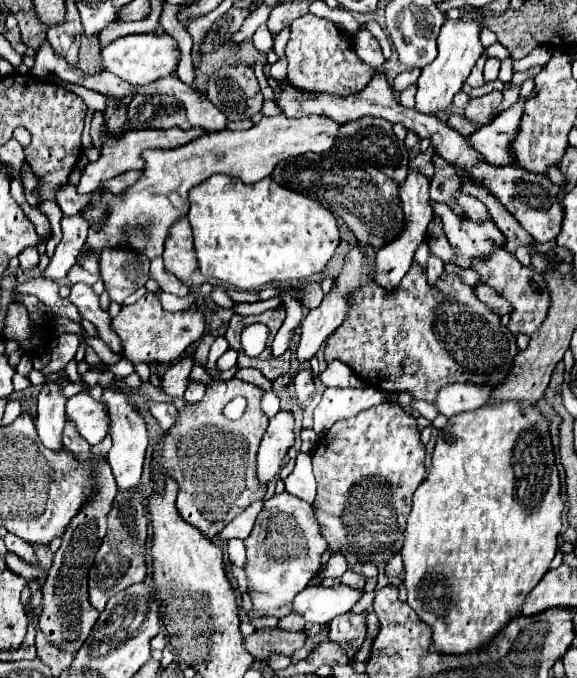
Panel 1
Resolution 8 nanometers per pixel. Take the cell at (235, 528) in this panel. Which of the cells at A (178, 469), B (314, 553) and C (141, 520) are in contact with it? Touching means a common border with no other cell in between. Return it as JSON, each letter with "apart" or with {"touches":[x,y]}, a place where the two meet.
{"A":{"touches":[239,513]},"B":{"touches":[255,521]},"C":"apart"}

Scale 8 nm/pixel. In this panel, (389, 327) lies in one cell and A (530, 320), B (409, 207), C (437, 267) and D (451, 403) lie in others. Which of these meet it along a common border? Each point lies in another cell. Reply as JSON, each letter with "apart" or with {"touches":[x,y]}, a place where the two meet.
{"A":{"touches":[511,331]},"B":{"touches":[399,283]},"C":{"touches":[427,279]},"D":{"touches":[463,382]}}

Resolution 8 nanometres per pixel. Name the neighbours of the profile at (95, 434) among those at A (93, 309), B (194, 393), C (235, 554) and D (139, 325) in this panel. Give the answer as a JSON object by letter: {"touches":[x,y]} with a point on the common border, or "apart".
{"A":"apart","B":"apart","C":"apart","D":"apart"}

